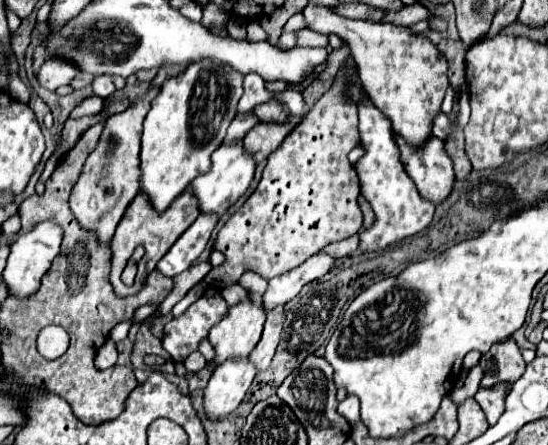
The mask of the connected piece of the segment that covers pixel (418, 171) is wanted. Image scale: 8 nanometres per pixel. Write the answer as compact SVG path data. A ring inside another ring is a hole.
M397 138L397 144L401 148L401 160L407 168L407 174L417 184L419 194L433 204L445 202L455 184L453 160L445 150L445 142L431 138L421 150L407 146L401 138Z

